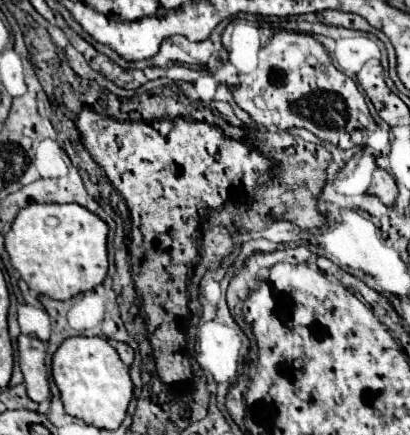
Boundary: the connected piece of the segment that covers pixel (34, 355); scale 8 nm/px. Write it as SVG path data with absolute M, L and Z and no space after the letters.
M19 336L19 364L25 376L27 396L33 402L47 400L49 382L47 382L47 368L45 368L45 342L33 336Z

